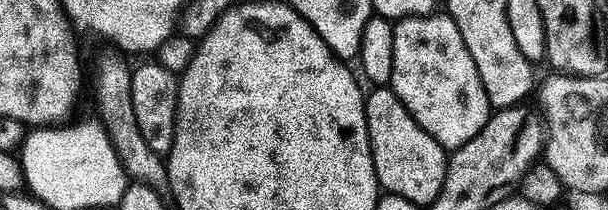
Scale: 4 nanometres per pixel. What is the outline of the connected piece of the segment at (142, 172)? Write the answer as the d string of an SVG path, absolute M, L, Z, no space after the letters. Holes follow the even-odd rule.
M122 57L107 62L99 70L103 83L99 86L99 114L102 124L111 137L115 151L123 162L123 169L136 182L148 182L155 189L163 192L168 189L167 168L164 159L145 144L141 128L137 128L137 116L133 116L133 96L131 95L132 67L122 62ZM120 58L120 59L119 59Z

